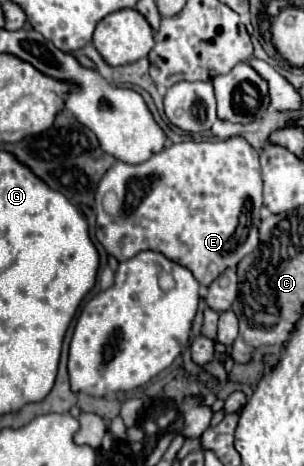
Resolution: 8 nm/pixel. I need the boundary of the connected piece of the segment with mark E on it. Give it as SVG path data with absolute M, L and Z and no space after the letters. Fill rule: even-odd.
M233 136L219 142L179 142L161 150L159 154L153 154L149 160L137 166L117 162L103 174L95 192L95 236L119 262L125 262L143 250L155 250L191 270L201 286L209 286L223 270L235 268L247 254L257 248L259 238L255 220L259 220L263 206L261 188L263 182L259 174L259 154L243 136ZM105 192L113 192L121 202L117 214L105 212Z

